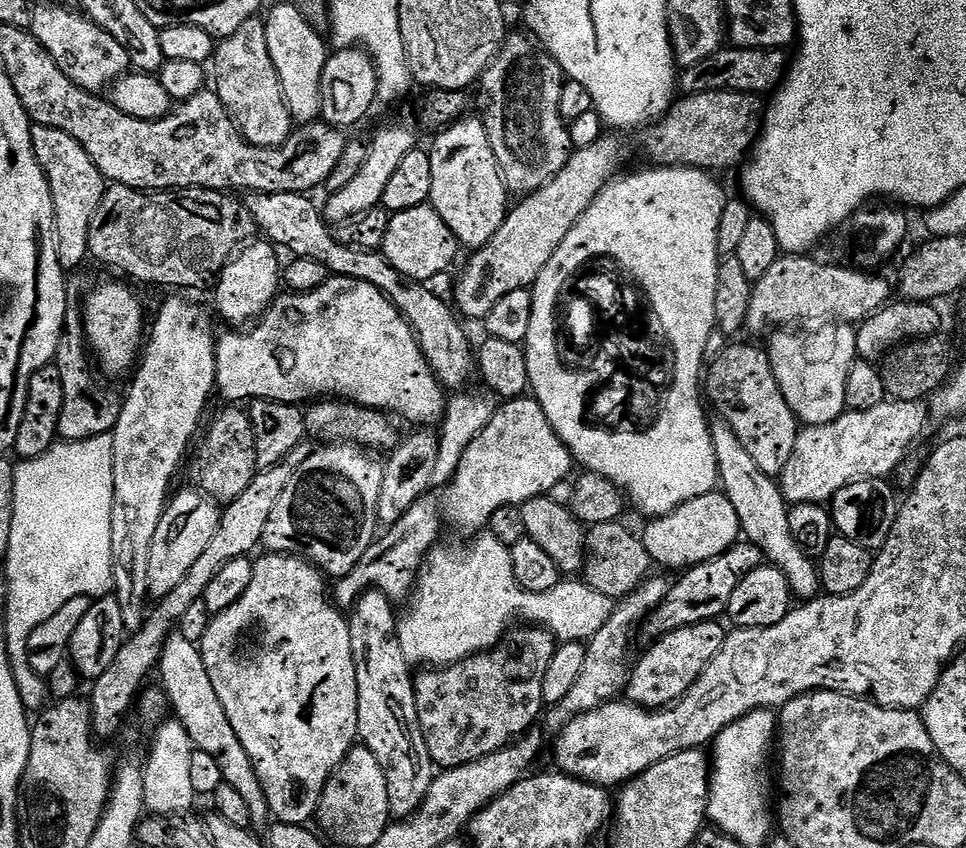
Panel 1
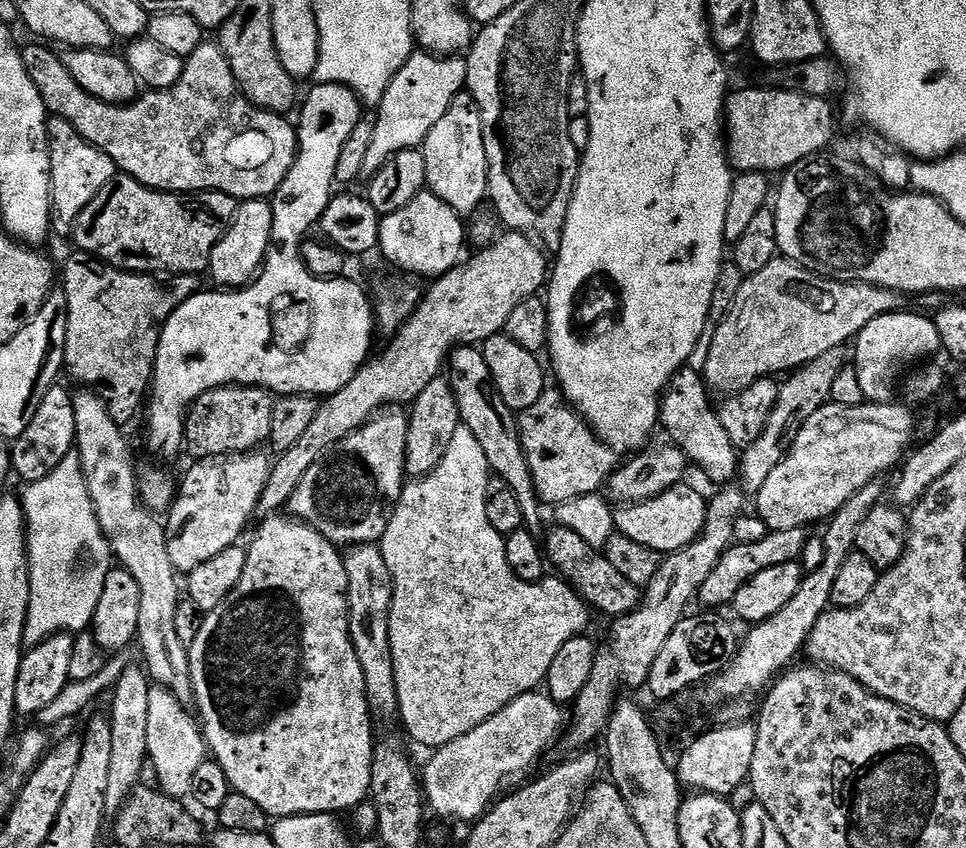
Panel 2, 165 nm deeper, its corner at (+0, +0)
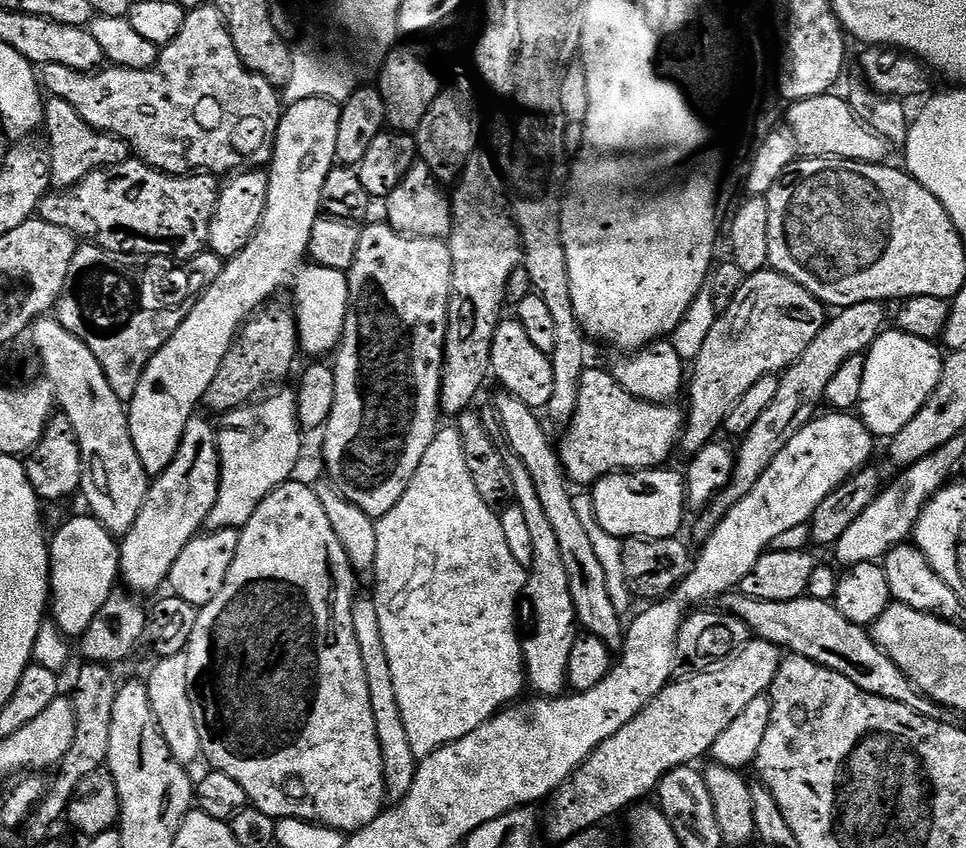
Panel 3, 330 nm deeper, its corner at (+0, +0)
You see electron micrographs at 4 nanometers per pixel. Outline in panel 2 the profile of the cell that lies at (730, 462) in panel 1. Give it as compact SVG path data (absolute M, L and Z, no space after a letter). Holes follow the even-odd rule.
M685 366L672 375L672 381L662 393L659 427L669 436L671 443L681 448L693 465L696 464L716 483L724 486L738 476L738 450L730 442L730 434L722 427L720 413L708 401L710 390L697 369Z

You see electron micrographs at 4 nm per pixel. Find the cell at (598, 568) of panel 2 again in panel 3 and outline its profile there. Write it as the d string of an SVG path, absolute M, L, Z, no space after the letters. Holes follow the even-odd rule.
M733 590L719 597L718 608L741 620L755 639L775 644L793 656L810 658L842 674L842 678L850 678L850 682L854 682L854 686L866 694L898 702L927 720L945 719L946 709L919 692L910 678L906 678L906 674L902 674L895 662L873 642L871 631L863 624L850 622L850 618L845 618L831 600L820 601L805 594L790 602L766 602L762 598L750 598L745 592Z

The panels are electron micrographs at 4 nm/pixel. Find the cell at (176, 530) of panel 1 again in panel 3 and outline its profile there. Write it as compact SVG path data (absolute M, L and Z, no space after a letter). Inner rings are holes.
M276 390L233 412L223 413L228 425L216 434L220 455L220 485L218 502L210 510L207 527L238 528L246 526L254 518L254 510L275 488L293 479L296 463L300 460L300 436L302 429L296 417L295 391ZM276 392L276 393L275 393ZM268 396L268 397L267 397ZM265 399L265 400L264 400Z

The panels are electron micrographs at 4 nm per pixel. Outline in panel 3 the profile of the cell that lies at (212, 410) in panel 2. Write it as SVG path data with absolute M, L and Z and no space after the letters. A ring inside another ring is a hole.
M268 306L257 312L240 329L232 347L228 349L226 358L222 358L222 366L218 366L214 382L210 382L210 390L206 390L203 407L206 406L217 414L233 412L235 408L253 403L265 390L283 385L280 383L291 374L292 363L295 362L296 356L298 357L296 317L287 307L272 307Z

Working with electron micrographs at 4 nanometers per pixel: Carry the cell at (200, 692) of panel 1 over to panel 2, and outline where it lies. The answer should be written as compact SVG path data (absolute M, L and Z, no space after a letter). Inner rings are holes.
M80 390L73 395L76 447L82 462L82 474L94 502L94 514L100 529L112 548L112 555L128 569L138 582L141 602L138 605L138 648L144 655L143 667L153 685L169 688L184 705L193 703L192 675L188 648L178 639L174 617L182 599L182 580L170 562L168 533L158 521L157 513L149 512L140 501L140 480L132 461L132 448L124 437L125 429L114 422L108 407L95 392Z

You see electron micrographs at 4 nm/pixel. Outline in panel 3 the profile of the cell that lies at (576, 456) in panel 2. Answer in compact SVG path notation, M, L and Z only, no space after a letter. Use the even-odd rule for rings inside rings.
M585 367L580 383L578 410L574 418L566 426L568 432L564 441L558 444L560 467L565 477L573 485L585 484L591 486L612 472L639 472L646 468L658 468L669 463L672 451L677 451L680 433L684 431L686 416L672 404L648 404L644 400L634 398L616 384L611 371L600 368Z

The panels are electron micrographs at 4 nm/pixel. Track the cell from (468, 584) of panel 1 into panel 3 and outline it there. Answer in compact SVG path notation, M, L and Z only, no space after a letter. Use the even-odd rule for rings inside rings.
M444 426L437 431L434 442L430 442L430 450L426 450L426 454L422 458L422 462L418 466L418 470L406 490L406 494L402 494L402 498L398 498L398 506L394 506L394 510L390 510L376 520L376 529L378 530L378 558L376 559L376 570L374 573L374 580L377 580L374 599L376 609L378 610L378 626L382 626L382 639L386 645L386 655L388 655L390 661L390 674L394 677L394 695L398 697L398 707L402 709L402 722L406 722L406 734L410 737L410 750L414 750L417 758L423 758L429 756L432 752L437 752L444 744L453 744L455 740L466 738L466 734L478 730L478 726L482 726L487 720L491 720L492 717L505 706L511 705L513 701L515 701L512 699L514 699L520 691L525 691L526 673L524 671L524 651L520 649L522 636L518 631L518 624L516 628L516 599L519 601L524 591L526 570L522 566L518 566L518 561L514 558L514 554L510 554L506 537L504 537L502 531L502 522L500 521L499 515L492 512L490 506L486 506L486 502L482 502L482 497L480 497L478 489L474 486L474 478L470 478L470 470L466 466L466 454L462 454L462 438L458 434L455 426L448 426L448 428Z

